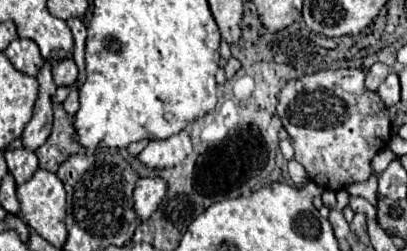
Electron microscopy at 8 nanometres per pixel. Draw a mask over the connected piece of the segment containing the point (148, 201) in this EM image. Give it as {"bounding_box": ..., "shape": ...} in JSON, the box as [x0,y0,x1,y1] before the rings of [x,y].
{"bounding_box":[135,177,167,221],"shape":[[[141,177],[135,185],[135,211],[139,219],[145,221],[155,213],[159,201],[167,191],[167,181],[163,177]]]}

